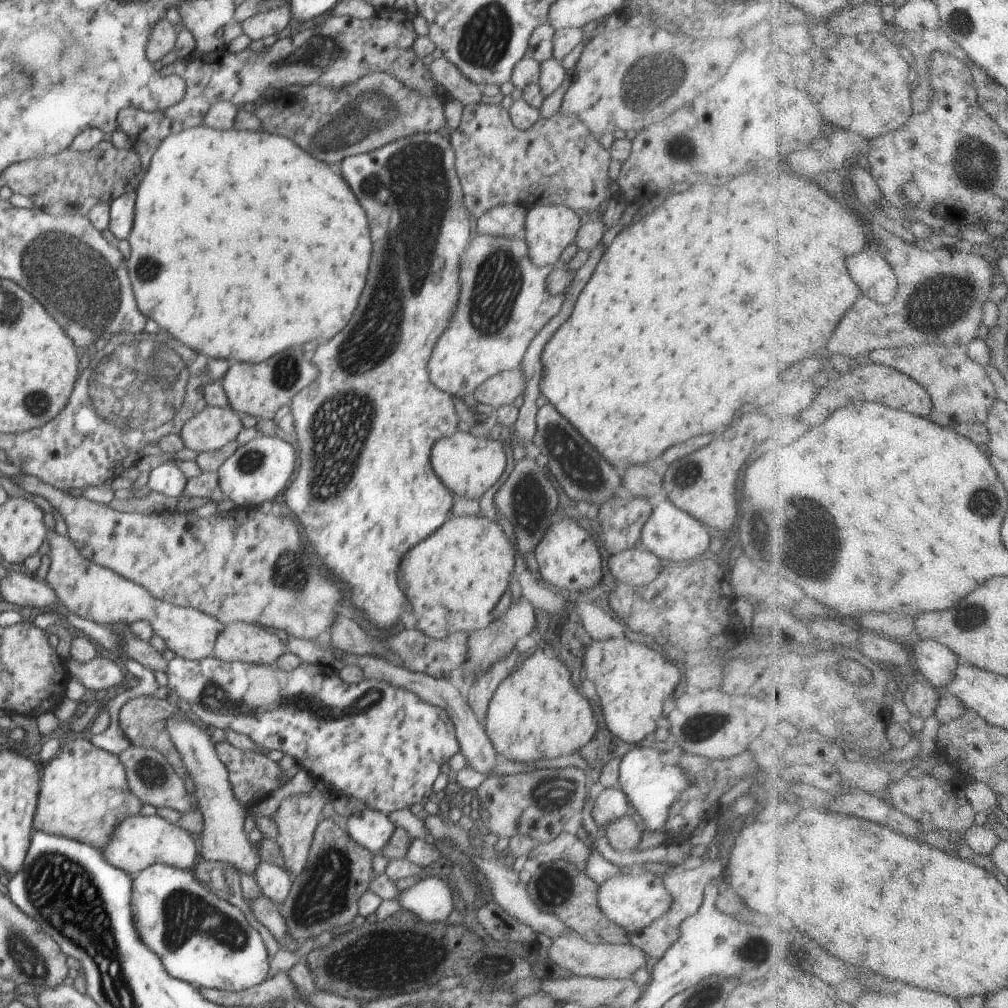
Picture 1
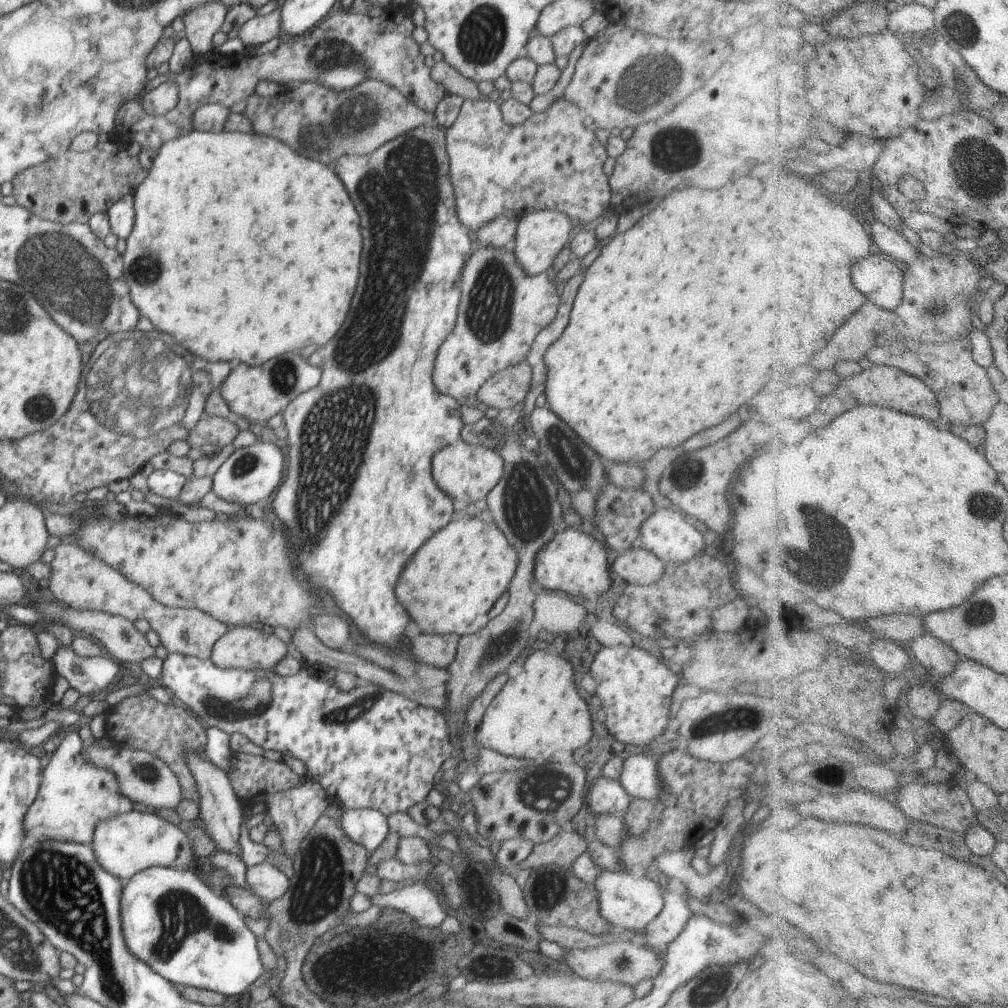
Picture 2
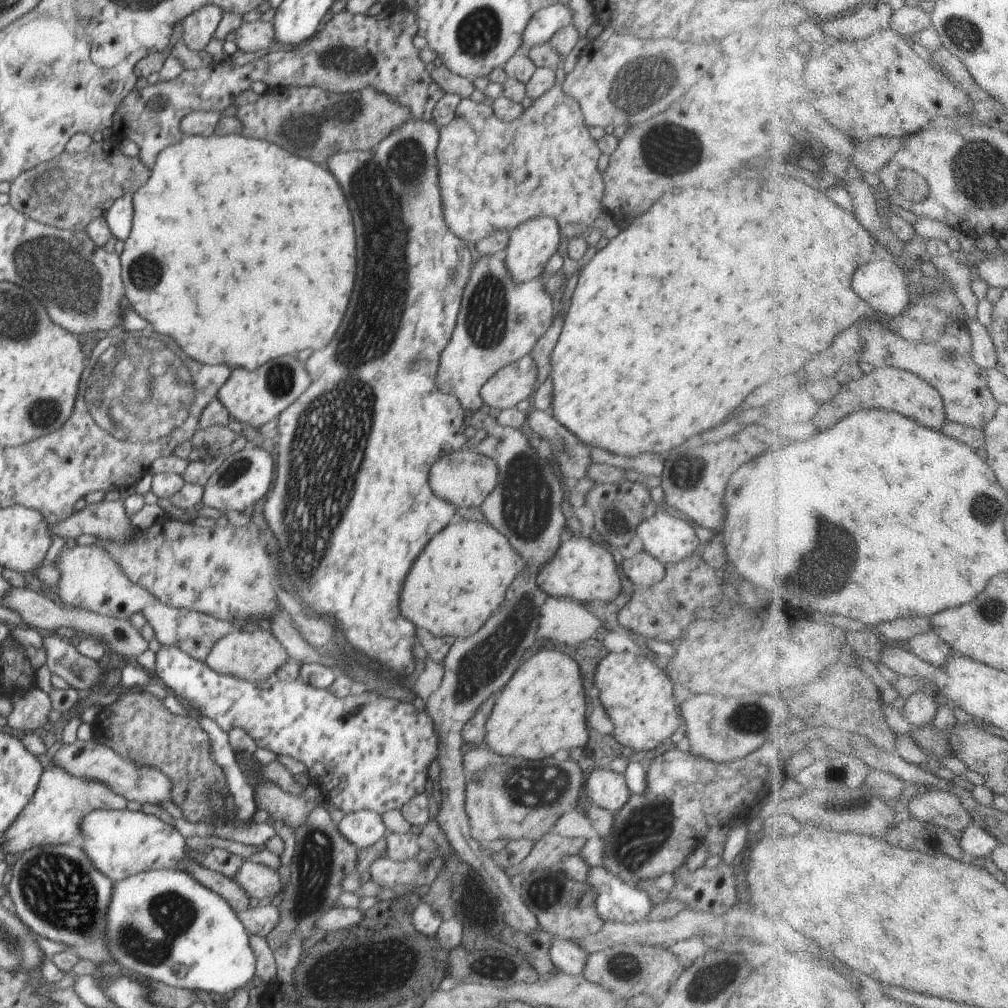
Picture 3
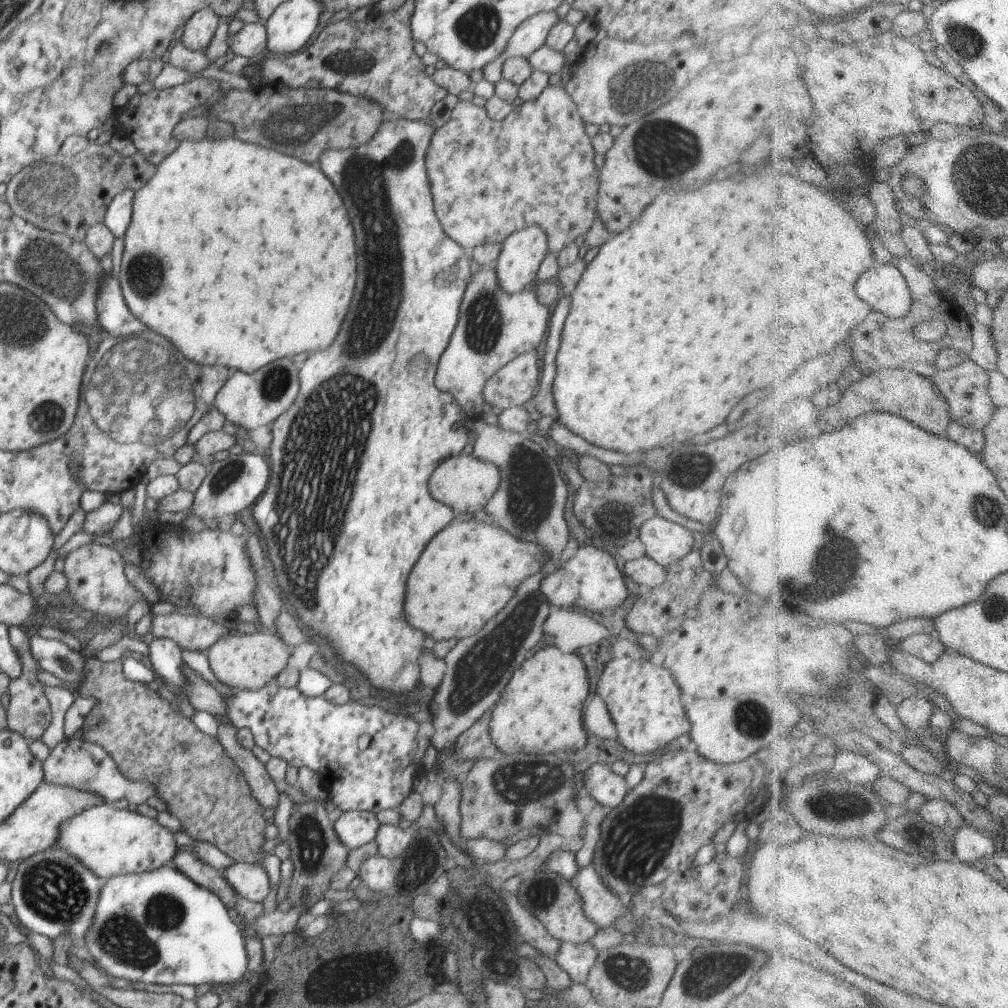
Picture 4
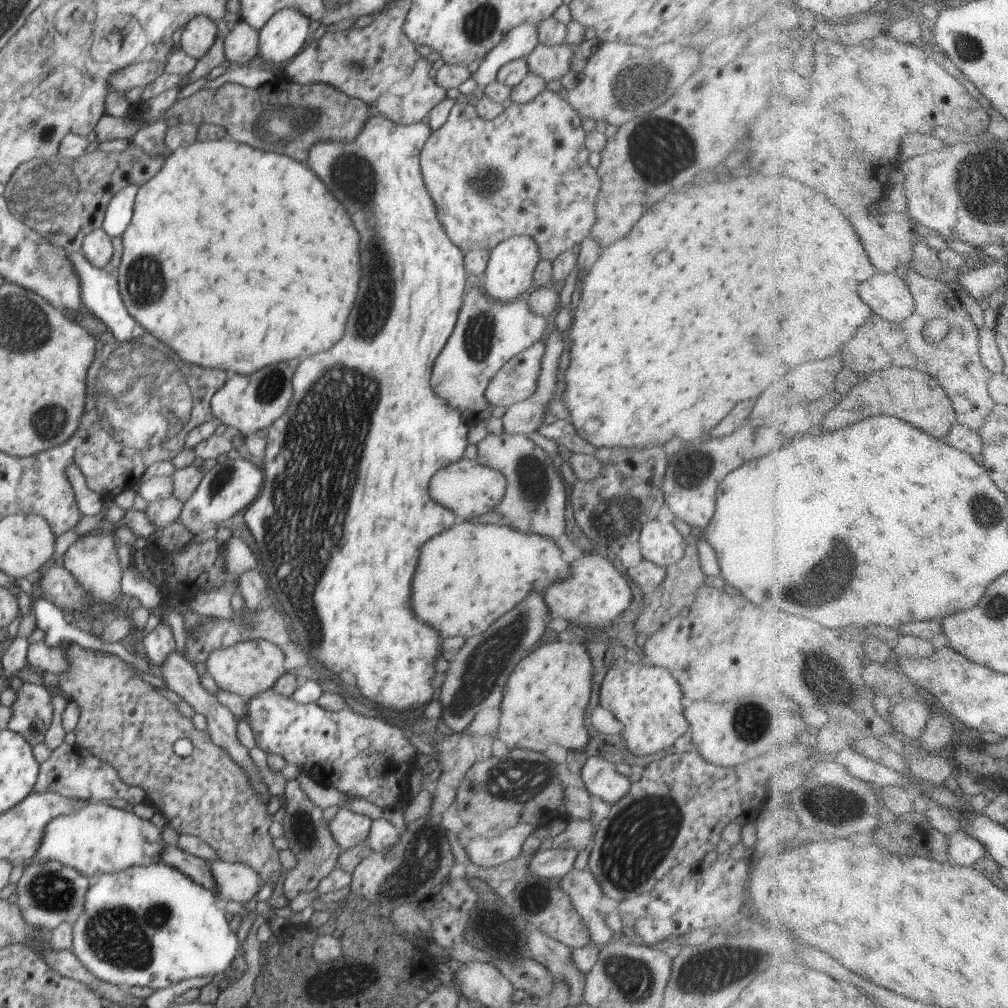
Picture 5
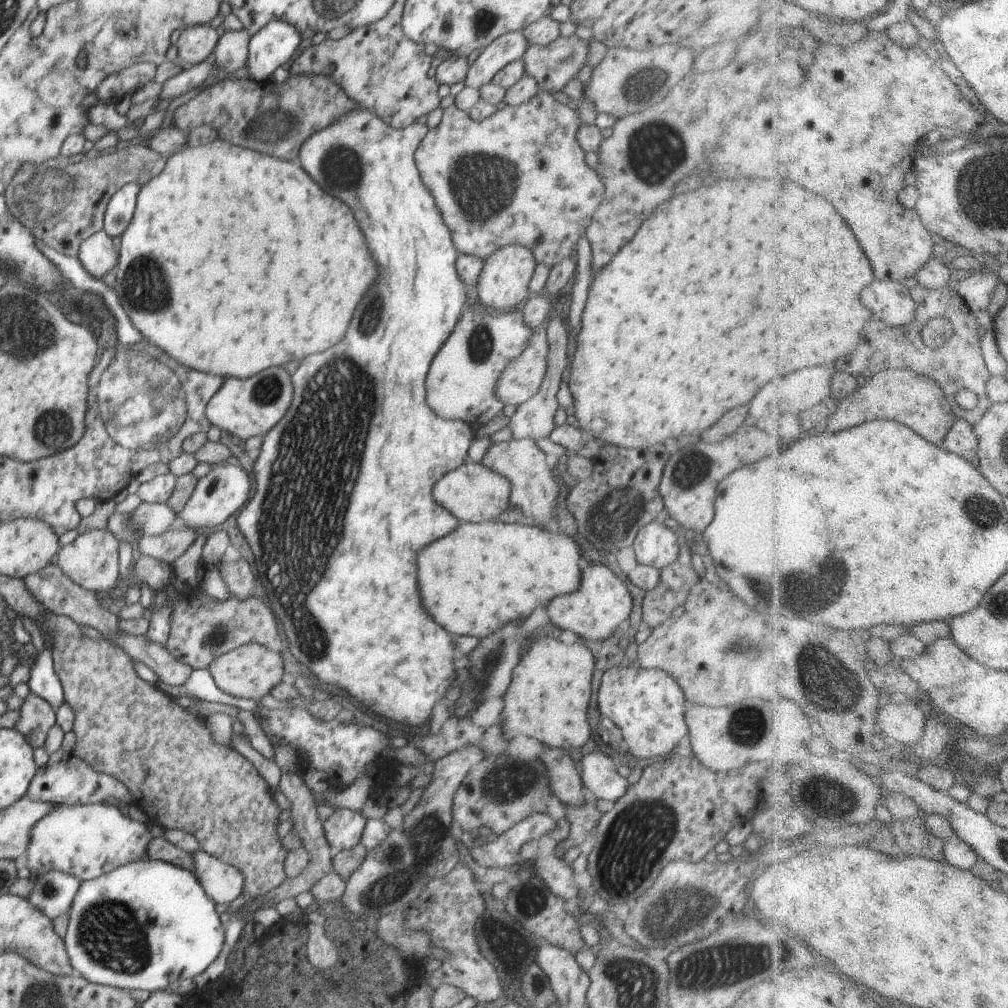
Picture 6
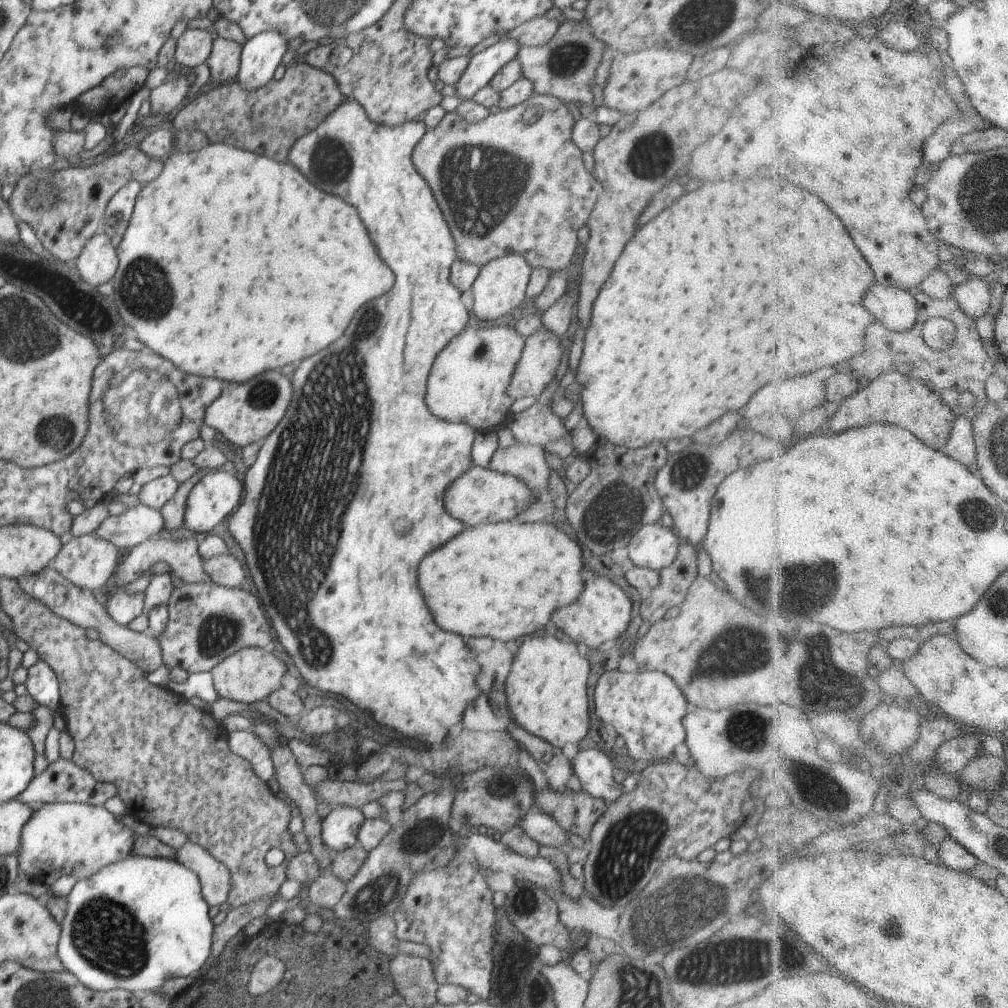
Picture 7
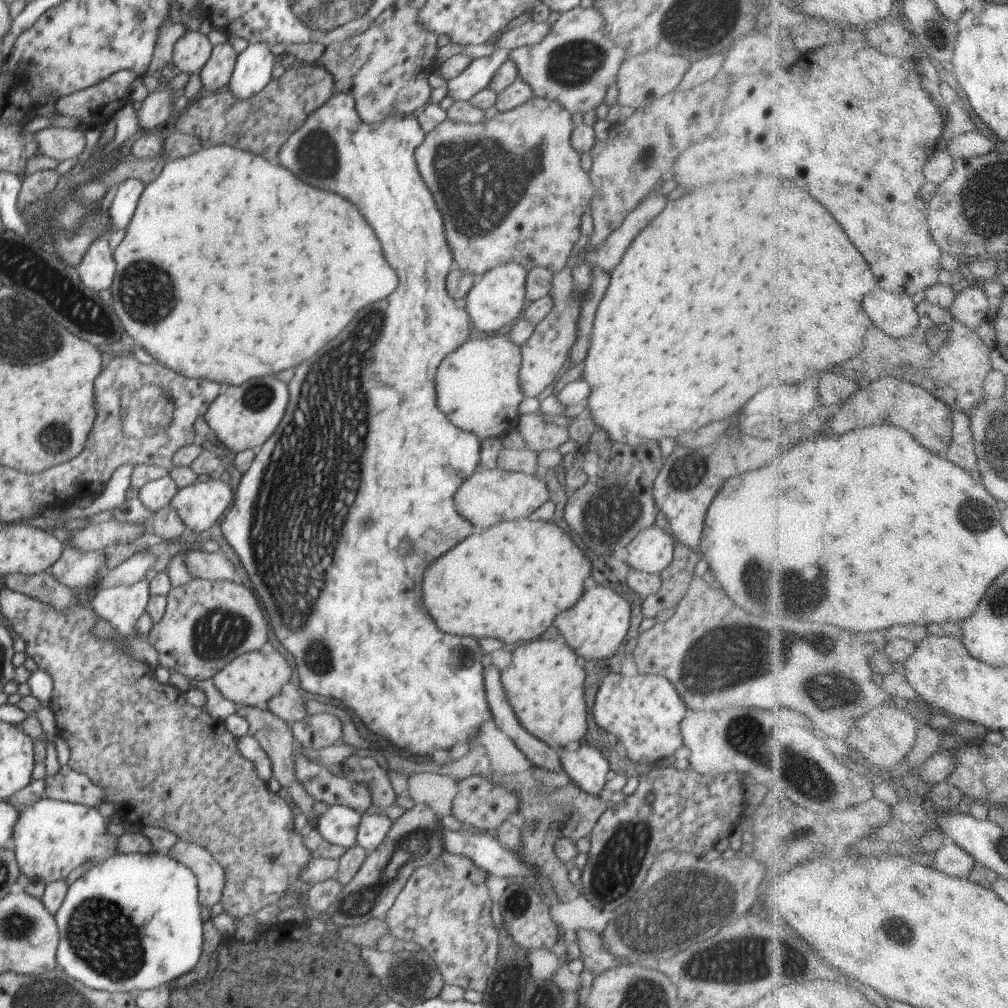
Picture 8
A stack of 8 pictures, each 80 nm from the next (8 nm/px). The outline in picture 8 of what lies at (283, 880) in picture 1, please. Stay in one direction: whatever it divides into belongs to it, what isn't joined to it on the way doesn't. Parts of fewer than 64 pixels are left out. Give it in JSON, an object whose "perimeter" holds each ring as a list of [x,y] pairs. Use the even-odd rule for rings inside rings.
{"perimeter":[[[178,840],[168,854],[187,866],[197,878],[198,900],[204,908],[218,904],[225,885],[225,872],[211,852],[199,843]]]}

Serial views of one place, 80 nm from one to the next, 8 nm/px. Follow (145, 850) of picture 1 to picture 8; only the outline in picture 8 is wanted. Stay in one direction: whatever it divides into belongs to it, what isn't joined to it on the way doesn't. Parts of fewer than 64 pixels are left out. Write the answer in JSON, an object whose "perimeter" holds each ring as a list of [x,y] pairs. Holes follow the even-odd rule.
{"perimeter":[[[48,798],[26,805],[18,812],[10,845],[15,852],[19,871],[30,881],[40,880],[47,885],[66,879],[81,864],[91,862],[92,867],[104,863],[110,855],[118,853],[115,850],[118,837],[106,834],[108,822],[97,807]]]}

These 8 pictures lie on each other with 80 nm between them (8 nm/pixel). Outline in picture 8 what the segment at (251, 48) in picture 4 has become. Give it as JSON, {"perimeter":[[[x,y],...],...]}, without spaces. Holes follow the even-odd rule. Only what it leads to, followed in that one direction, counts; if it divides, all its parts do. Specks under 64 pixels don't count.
{"perimeter":[[[230,43],[213,46],[208,62],[197,74],[196,79],[210,94],[220,91],[229,83],[237,56]]]}

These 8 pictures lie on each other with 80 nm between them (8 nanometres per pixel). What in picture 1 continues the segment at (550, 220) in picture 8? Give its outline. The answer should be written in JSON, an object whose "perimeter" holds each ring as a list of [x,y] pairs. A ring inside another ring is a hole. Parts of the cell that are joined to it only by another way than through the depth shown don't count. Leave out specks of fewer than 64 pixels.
{"perimeter":[[[483,103],[467,104],[463,108],[458,128],[455,128],[447,134],[455,154],[455,171],[458,172],[458,180],[460,180],[462,192],[464,192],[464,204],[466,204],[468,216],[472,215],[478,220],[485,212],[492,210],[494,207],[510,203],[518,203],[528,208],[535,205],[564,205],[577,213],[580,218],[586,216],[588,212],[591,213],[591,216],[596,212],[600,212],[605,202],[612,197],[610,191],[608,191],[608,185],[611,183],[611,179],[608,177],[608,165],[611,162],[611,154],[608,150],[604,149],[602,145],[599,145],[598,139],[592,135],[578,116],[574,113],[563,113],[562,110],[560,110],[549,118],[540,116],[540,118],[526,130],[518,130],[512,120],[510,120],[507,109],[507,103],[501,105],[487,105]]]}

